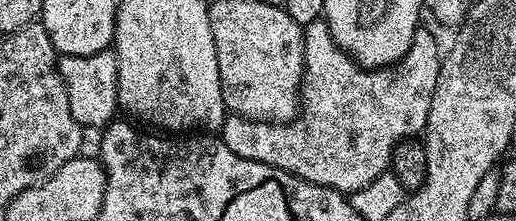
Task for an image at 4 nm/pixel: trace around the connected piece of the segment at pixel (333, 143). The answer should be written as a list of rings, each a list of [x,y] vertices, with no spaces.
[[[320,19],[303,26],[303,46],[305,63],[303,82],[299,84],[301,108],[298,114],[286,123],[280,123],[231,113],[224,116],[221,136],[225,147],[241,155],[241,159],[269,163],[269,167],[277,167],[309,183],[350,195],[390,170],[391,156],[399,142],[414,138],[426,129],[429,107],[433,103],[433,87],[437,87],[441,64],[439,41],[427,27],[421,27],[413,35],[413,43],[401,60],[383,69],[365,69],[335,42],[326,20]]]

